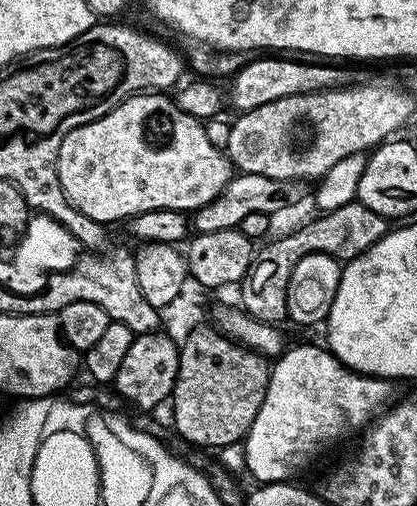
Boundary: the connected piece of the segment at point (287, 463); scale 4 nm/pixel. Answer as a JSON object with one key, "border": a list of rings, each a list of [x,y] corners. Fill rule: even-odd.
{"border":[[[298,344],[287,347],[281,356],[273,361],[270,370],[268,390],[264,394],[264,402],[260,406],[260,414],[256,414],[256,422],[252,422],[250,433],[244,441],[246,449],[247,473],[255,476],[255,481],[263,484],[286,482],[297,468],[314,460],[329,444],[345,438],[349,432],[365,429],[395,399],[395,385],[381,376],[364,376],[345,368],[335,358],[329,347],[317,348],[314,344]]]}

